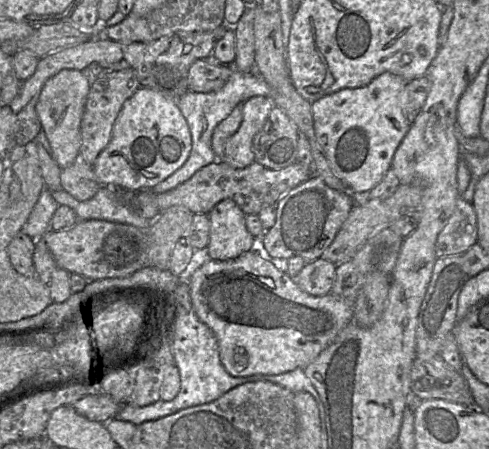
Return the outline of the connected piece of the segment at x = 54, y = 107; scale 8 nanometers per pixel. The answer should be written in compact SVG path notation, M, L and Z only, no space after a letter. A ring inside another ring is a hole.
M64 69L49 78L40 93L36 112L52 149L52 157L63 169L81 150L81 120L91 84L80 70Z

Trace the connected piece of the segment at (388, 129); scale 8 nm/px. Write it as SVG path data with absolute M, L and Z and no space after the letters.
M384 72L359 88L344 88L312 103L311 110L317 141L333 173L347 186L353 196L366 196L391 169L396 149L411 127L403 109L403 90L407 81L391 72Z

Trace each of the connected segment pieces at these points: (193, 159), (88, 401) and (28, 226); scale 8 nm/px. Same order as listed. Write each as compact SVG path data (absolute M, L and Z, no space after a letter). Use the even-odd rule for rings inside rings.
M234 66L231 75L220 90L213 92L188 91L182 95L176 102L187 120L191 132L191 153L186 162L178 170L150 190L155 193L164 193L174 189L189 180L201 168L215 162L217 157L211 146L212 134L215 127L226 119L237 105L243 104L253 96L270 97L270 86L262 76L256 76L252 72L239 71Z
M105 393L86 395L72 406L78 414L91 421L104 424L113 419L123 407L123 405Z
M45 185L21 231L33 239L43 237L50 229L51 219L58 206L51 190Z

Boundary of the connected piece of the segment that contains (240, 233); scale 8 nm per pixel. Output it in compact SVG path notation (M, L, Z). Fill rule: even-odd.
M232 199L219 202L208 216L210 239L207 249L211 259L233 259L258 245L259 239L246 227L246 214Z

